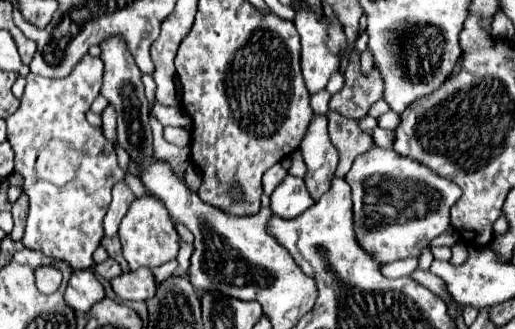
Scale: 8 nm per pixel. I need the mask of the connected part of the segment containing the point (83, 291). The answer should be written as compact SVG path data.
M80 269L72 273L64 299L76 313L86 313L94 303L104 299L104 287L96 279L94 271Z

